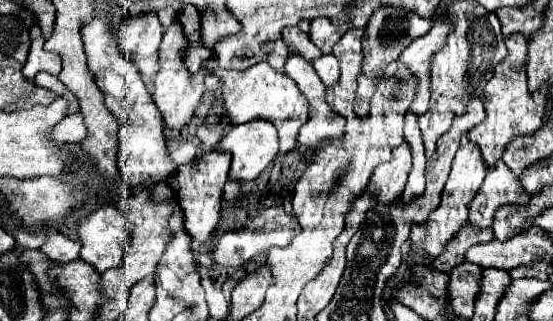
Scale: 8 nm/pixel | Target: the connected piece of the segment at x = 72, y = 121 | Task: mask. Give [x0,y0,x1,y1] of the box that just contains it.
[51,112,87,142]

